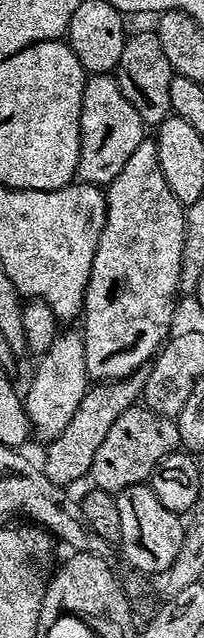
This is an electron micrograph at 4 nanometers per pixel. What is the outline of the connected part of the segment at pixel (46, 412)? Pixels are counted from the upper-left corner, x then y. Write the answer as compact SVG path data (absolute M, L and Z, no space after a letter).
M57 332L47 353L39 358L40 366L28 385L28 394L23 394L24 409L28 412L28 424L34 437L42 443L58 439L69 426L74 413L90 388L90 378L86 371L86 351L84 339L79 332Z

